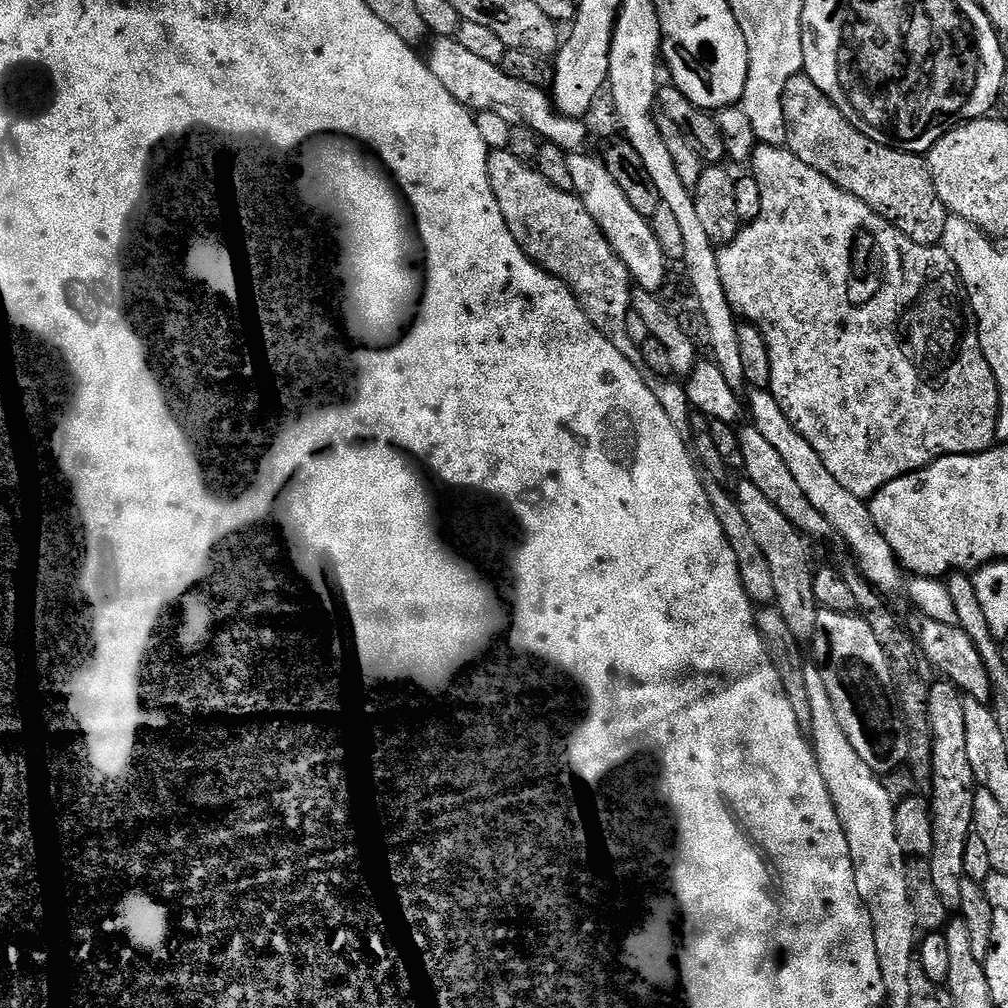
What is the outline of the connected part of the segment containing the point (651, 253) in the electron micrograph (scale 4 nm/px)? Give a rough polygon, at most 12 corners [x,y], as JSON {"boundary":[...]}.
{"boundary":[[569,155],[572,191],[635,287],[659,293],[669,261],[599,155]]}

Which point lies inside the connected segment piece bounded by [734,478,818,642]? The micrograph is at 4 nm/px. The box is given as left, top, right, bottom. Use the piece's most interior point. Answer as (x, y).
(783, 545)

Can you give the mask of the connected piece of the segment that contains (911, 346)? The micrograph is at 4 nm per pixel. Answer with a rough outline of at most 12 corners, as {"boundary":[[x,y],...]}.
{"boundary":[[787,146],[717,251],[859,500],[993,447],[943,246]]}

